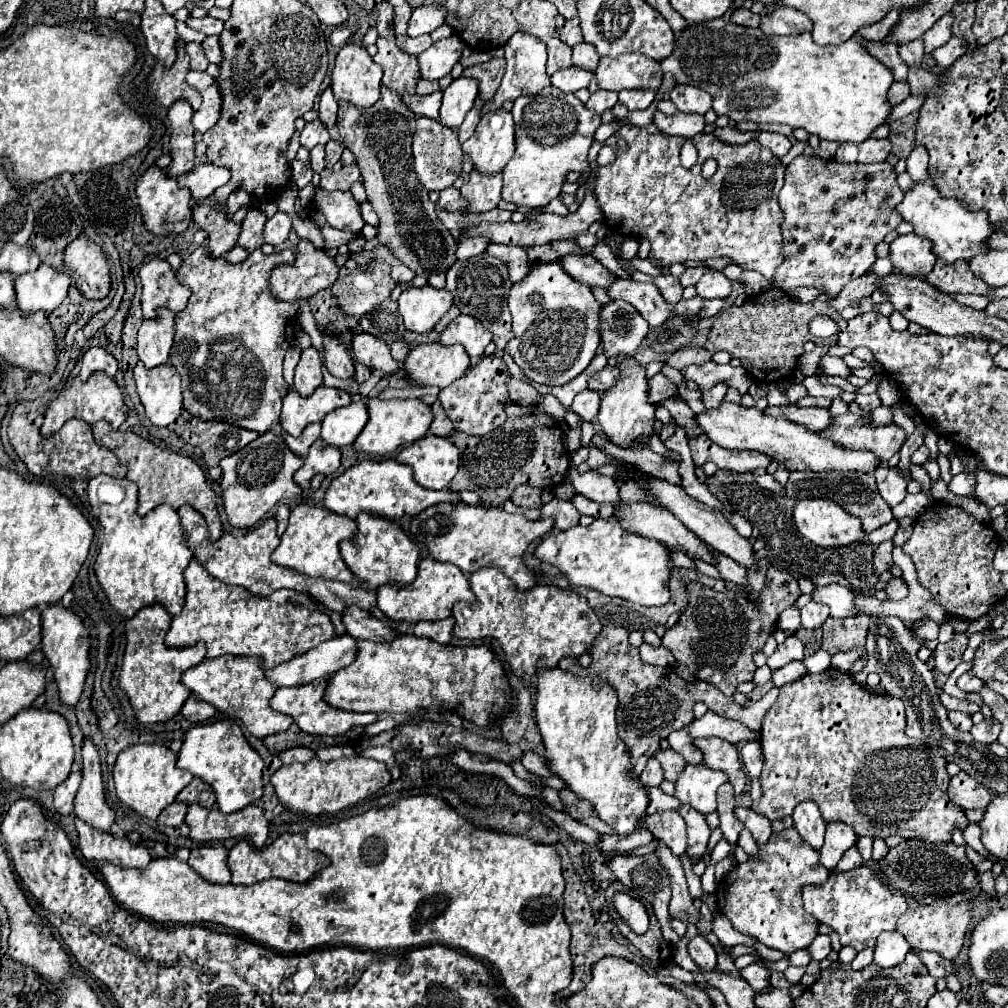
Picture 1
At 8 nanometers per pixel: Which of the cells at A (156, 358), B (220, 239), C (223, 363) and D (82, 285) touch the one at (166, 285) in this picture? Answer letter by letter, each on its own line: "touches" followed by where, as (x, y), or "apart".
A: touches (160, 307)
B: apart
C: touches (185, 286)
D: apart

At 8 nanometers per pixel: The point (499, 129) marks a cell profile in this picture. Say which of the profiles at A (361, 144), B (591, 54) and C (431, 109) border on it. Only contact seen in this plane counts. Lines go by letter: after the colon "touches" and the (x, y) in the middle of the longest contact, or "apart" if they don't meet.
A: apart
B: apart
C: apart

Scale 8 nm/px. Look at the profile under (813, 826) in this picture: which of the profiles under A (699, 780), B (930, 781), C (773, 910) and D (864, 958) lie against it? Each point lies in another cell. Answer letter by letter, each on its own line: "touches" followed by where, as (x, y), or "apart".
A: apart
B: touches (816, 805)
C: touches (804, 840)
D: apart

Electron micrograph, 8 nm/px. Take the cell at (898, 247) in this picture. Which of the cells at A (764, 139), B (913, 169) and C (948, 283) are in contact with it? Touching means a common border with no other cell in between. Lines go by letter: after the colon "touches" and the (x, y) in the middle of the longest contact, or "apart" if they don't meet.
A: apart
B: apart
C: touches (932, 268)

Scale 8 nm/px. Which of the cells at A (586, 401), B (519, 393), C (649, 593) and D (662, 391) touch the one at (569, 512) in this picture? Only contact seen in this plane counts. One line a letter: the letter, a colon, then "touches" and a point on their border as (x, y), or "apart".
A: apart
B: apart
C: touches (565, 529)
D: apart

